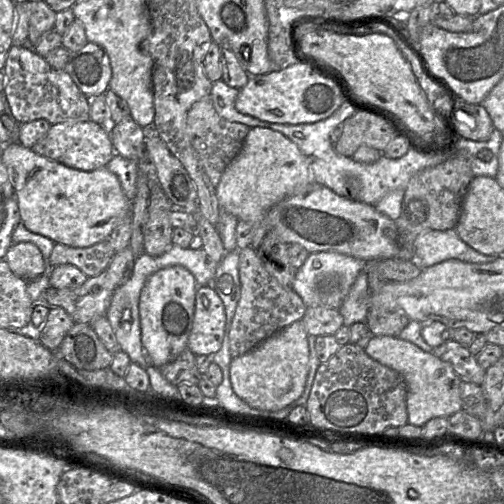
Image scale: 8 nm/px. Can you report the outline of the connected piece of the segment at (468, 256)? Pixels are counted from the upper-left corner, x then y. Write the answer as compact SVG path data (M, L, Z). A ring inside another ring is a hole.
M456 228L423 231L416 238L414 248L411 261L421 269L451 259L467 263L489 263L501 256L484 255L474 250L459 237Z

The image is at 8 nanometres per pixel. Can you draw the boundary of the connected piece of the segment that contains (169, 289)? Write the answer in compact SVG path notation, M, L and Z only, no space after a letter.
M174 265L153 273L139 297L141 342L150 363L159 368L173 361L186 347L195 308L196 283L183 266Z

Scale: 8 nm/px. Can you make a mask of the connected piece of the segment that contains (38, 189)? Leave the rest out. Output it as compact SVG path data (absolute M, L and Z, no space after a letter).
M17 141L3 145L1 159L14 189L21 221L31 232L46 236L55 243L85 248L108 239L112 230L129 218L131 201L125 196L117 176L106 167L82 171L65 166L26 148Z

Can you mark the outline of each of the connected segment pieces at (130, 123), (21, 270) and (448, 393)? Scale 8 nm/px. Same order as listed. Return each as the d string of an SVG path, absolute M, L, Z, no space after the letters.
M131 115L125 116L121 122L113 126L110 138L114 150L119 155L136 161L143 157L144 132Z
M31 242L12 244L5 261L15 275L28 282L38 278L46 270L41 251Z
M373 336L365 352L401 375L406 385L408 423L422 427L437 417L450 417L462 409L461 381L451 364L396 336Z

